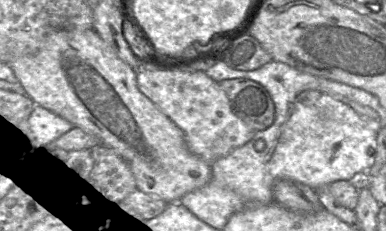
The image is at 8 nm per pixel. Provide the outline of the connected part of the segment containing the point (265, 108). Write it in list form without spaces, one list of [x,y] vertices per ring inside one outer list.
[[[250,79],[217,82],[225,92],[233,113],[255,131],[265,130],[275,120],[275,105],[269,92]]]

